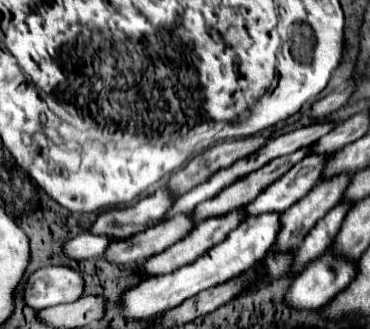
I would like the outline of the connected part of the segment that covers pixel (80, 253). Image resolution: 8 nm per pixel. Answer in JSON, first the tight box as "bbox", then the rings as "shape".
{"bbox":[63,234,113,260],"shape":[[[79,234],[75,238],[67,238],[63,242],[63,256],[69,260],[87,260],[87,258],[97,258],[105,252],[105,248],[113,240],[105,236],[93,236],[93,234]]]}

